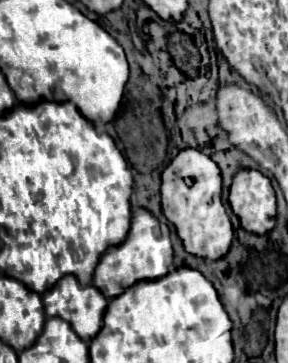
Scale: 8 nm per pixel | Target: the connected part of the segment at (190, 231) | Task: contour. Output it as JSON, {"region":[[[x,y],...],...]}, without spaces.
{"region":[[[184,148],[162,172],[162,212],[176,226],[184,250],[192,256],[220,260],[232,244],[232,224],[222,204],[218,166],[200,150]]]}

